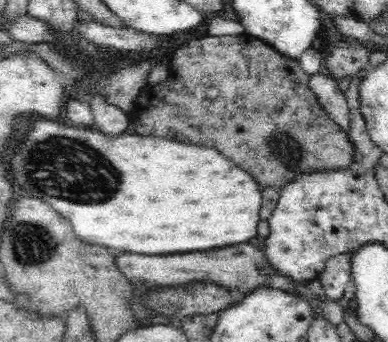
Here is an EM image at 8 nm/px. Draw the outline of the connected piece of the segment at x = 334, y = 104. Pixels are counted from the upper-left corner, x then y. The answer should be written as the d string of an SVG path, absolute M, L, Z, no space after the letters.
M310 77L308 87L320 100L321 107L328 116L340 127L340 130L349 136L350 111L346 104L346 96L340 94L333 79L324 77Z

